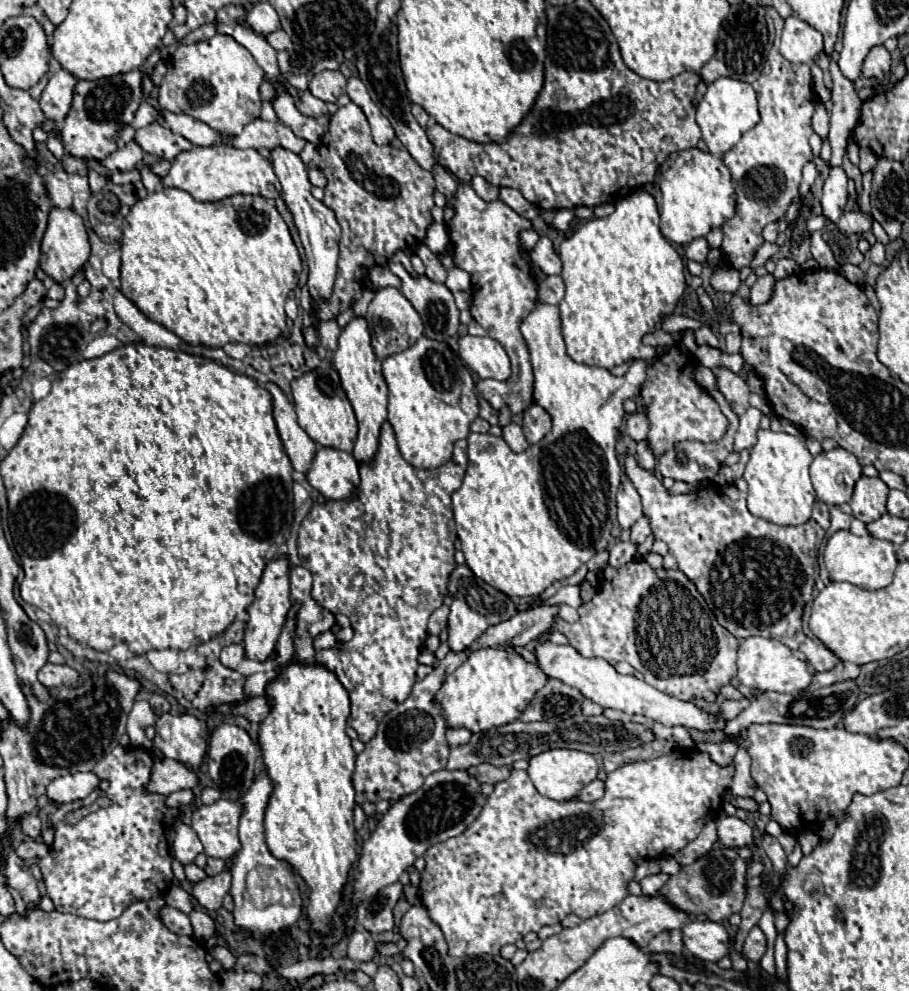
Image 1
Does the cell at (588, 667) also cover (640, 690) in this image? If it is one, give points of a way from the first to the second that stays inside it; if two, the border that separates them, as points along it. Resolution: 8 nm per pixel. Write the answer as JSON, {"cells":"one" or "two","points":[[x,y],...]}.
{"cells":"one","points":[[615,682]]}

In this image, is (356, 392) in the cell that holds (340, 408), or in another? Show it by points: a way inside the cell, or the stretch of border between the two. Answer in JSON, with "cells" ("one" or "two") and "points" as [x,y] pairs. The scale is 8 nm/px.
{"cells":"two","points":[[330,365],[335,367],[335,370],[338,372],[341,386],[353,407],[358,422],[358,436],[355,440],[352,454]]}

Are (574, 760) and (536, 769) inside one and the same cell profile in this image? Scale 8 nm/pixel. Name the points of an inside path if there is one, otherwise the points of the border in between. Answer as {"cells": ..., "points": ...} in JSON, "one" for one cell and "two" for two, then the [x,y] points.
{"cells":"one","points":[[555,768]]}

